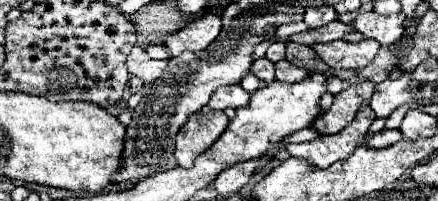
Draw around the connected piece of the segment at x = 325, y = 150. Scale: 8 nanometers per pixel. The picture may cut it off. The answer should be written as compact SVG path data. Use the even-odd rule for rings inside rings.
M362 106L362 112L358 112L358 118L342 132L334 136L320 136L304 144L288 144L286 150L290 152L290 156L302 158L314 168L328 168L332 162L344 160L354 152L356 142L366 134L374 118L376 116L370 112L370 106Z

